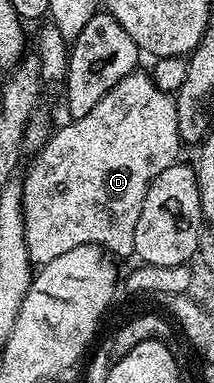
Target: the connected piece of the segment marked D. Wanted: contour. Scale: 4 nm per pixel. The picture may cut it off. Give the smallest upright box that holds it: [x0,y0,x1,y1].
[20,70,183,266]

